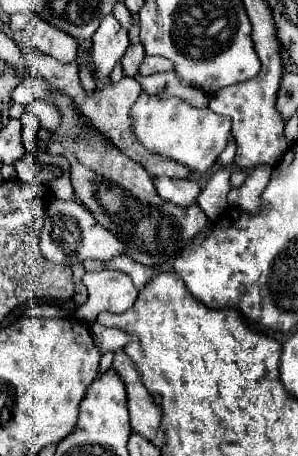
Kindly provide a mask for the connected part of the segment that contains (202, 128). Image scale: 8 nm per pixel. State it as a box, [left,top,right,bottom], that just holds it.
[130,91,231,173]

